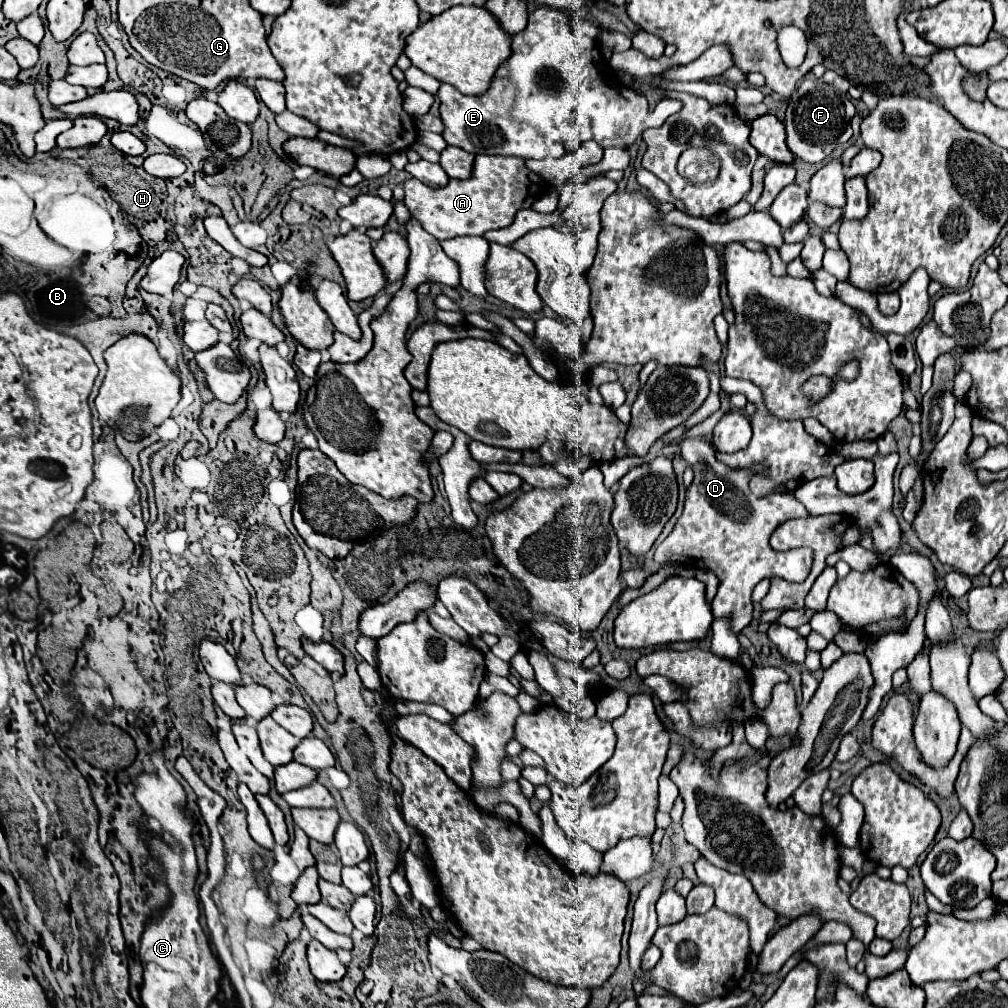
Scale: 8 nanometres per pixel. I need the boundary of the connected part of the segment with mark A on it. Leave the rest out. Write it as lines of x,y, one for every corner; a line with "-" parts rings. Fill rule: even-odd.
477,155
471,179
450,179
445,187
429,187
417,179
409,179
403,183
403,201
411,215
421,221
423,229
439,241
459,235
483,235
489,229
509,227
515,221
515,213
523,209
529,195
529,173
521,157

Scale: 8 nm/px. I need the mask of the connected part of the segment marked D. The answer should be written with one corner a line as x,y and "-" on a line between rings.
691,437
679,443
683,459
693,467
695,479
687,489
685,509
677,521
673,533
659,545
654,557
667,557
667,563
679,561
679,565
693,565
695,569
711,569
719,577
719,589
713,599
715,617
731,617
733,631
739,633
753,619
753,587
765,577
783,577
787,581
805,581
809,575
813,553
800,547
777,553
769,547
769,535
787,519
809,517
809,511
795,499
793,491
769,493
757,497
749,491
749,483
761,467
749,467
749,471
737,471
723,465
705,437

